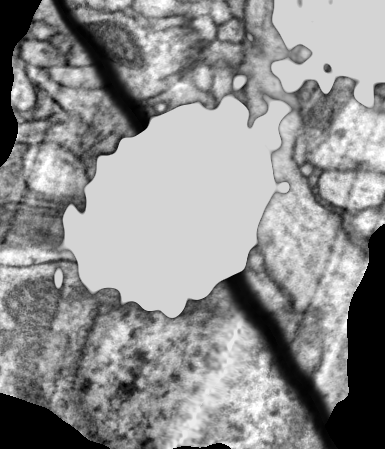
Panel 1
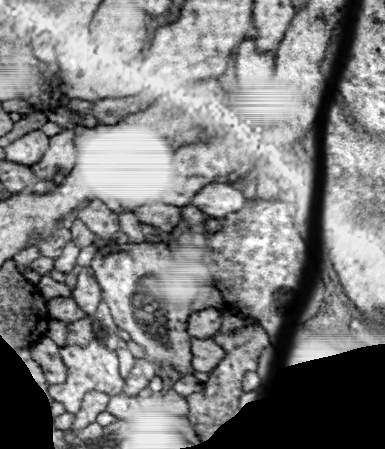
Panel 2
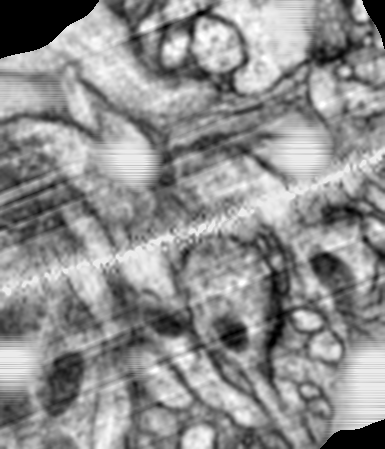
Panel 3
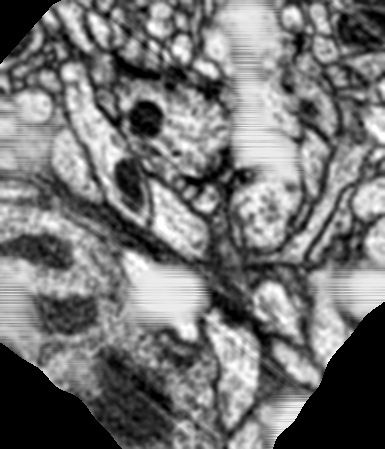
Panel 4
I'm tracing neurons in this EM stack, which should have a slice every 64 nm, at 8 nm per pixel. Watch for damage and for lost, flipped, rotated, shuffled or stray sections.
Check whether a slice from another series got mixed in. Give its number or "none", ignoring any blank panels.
none

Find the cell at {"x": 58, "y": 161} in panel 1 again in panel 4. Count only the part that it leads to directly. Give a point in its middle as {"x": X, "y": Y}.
{"x": 69, "y": 161}

